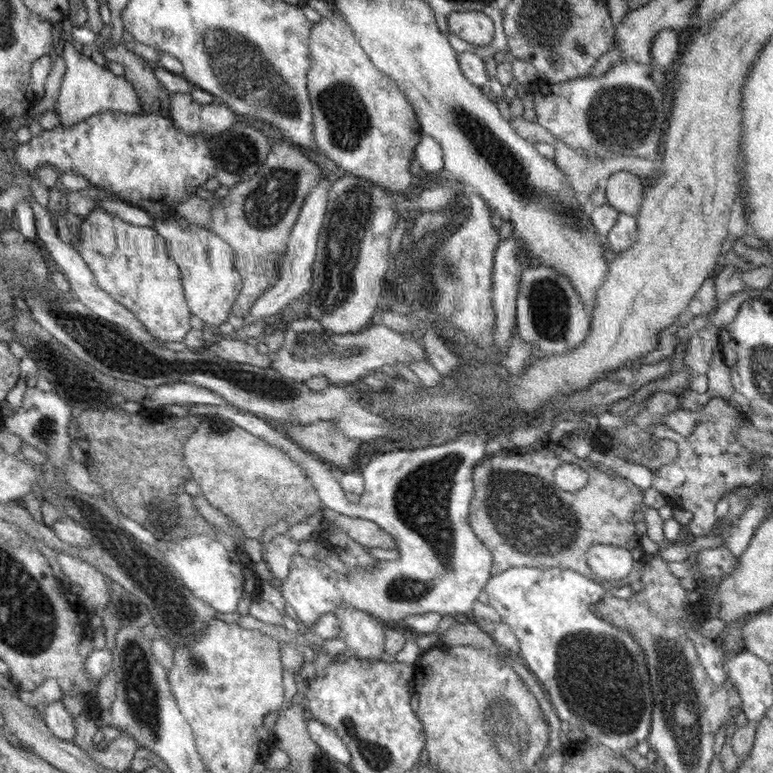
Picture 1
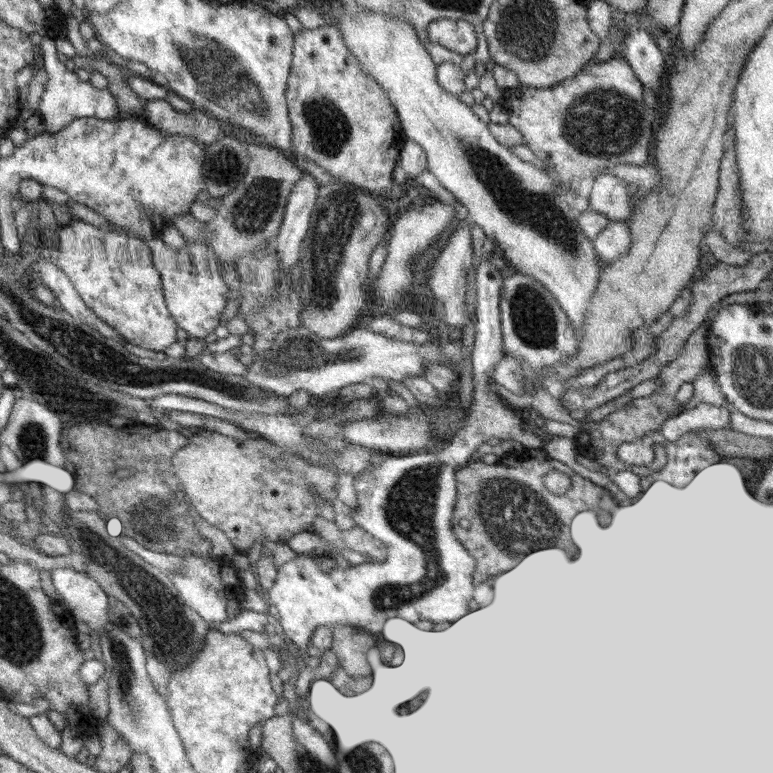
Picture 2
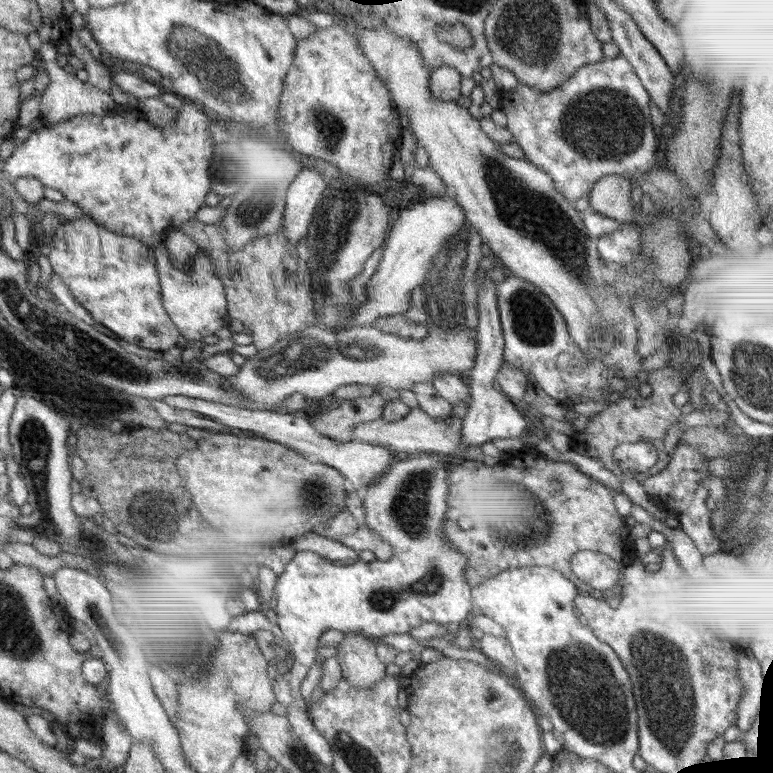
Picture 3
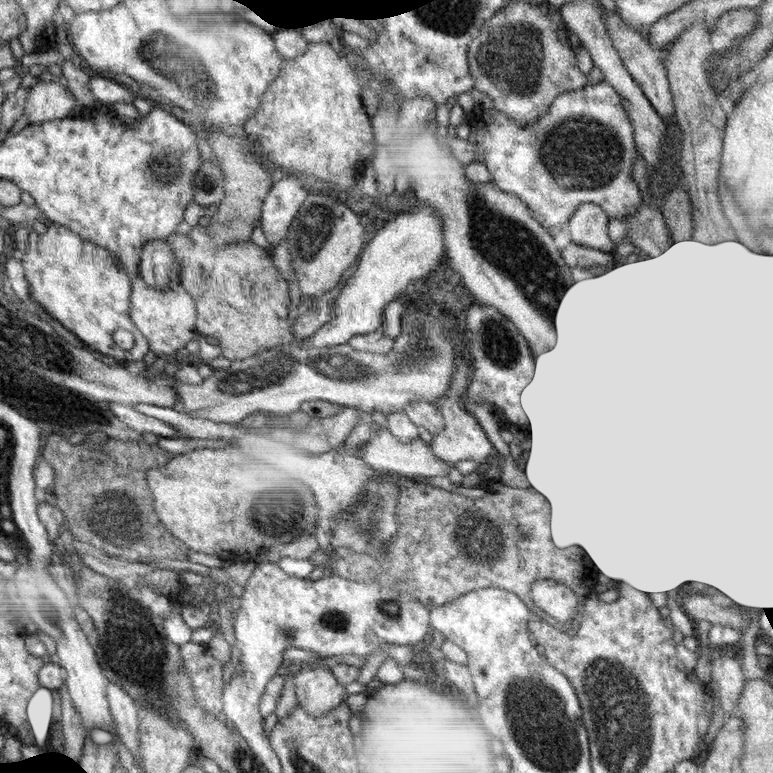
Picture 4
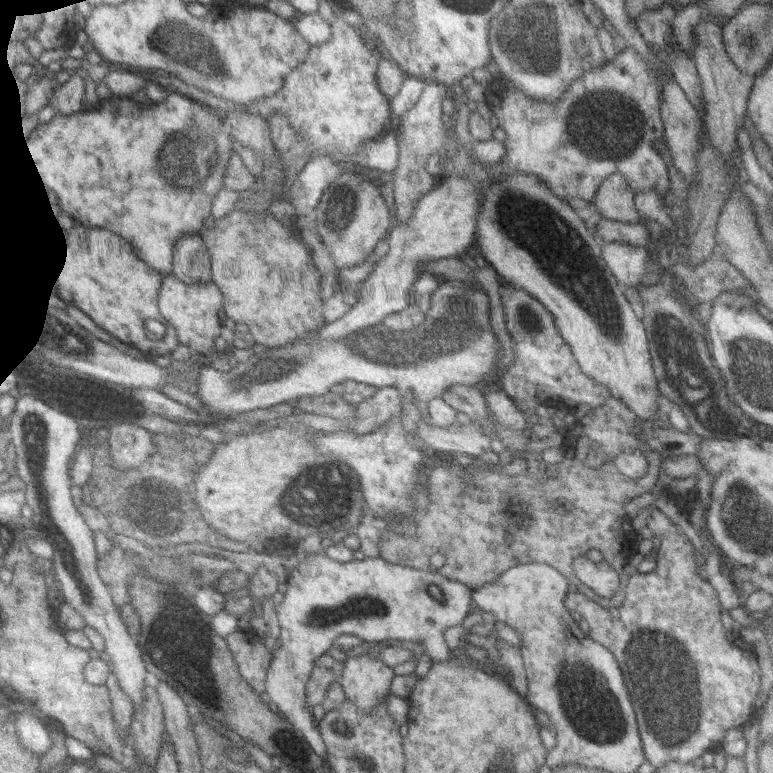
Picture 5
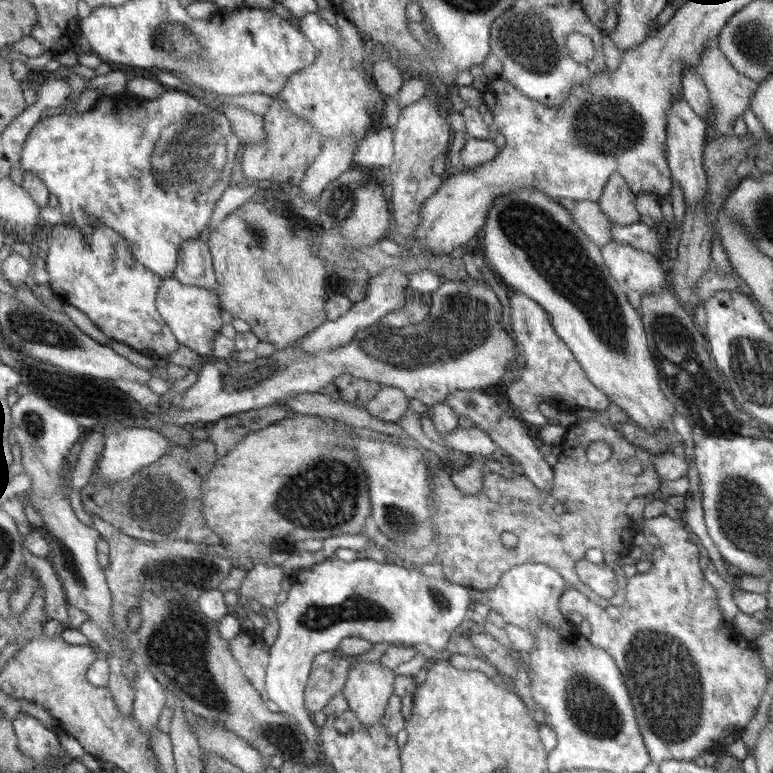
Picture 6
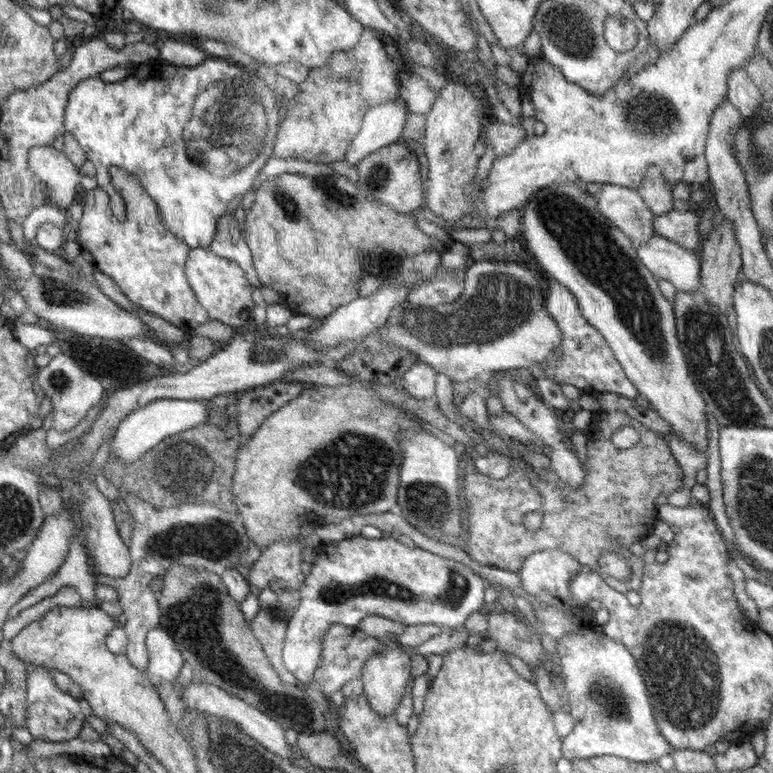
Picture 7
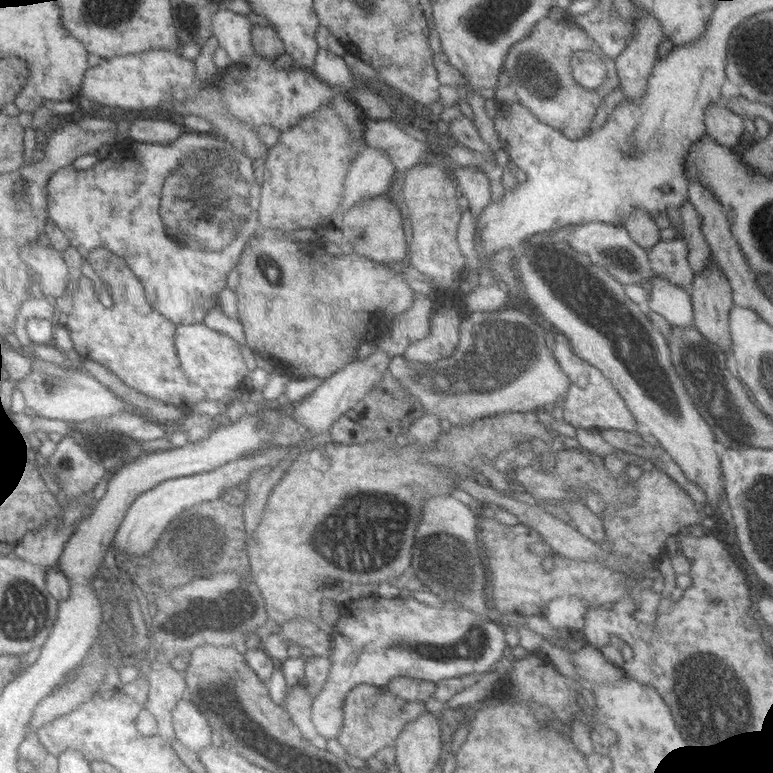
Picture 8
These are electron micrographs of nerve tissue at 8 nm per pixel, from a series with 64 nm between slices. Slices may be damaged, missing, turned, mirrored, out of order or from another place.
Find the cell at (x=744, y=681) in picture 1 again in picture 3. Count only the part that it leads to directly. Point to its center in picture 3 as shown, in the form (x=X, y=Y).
(x=751, y=672)

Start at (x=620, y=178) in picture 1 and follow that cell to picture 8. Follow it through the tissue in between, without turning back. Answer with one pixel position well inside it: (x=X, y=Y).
(x=642, y=227)

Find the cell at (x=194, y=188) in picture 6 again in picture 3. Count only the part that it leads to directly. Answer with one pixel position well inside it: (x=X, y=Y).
(x=141, y=180)

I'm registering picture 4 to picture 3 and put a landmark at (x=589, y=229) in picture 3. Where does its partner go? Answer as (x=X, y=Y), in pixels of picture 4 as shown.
(x=562, y=256)

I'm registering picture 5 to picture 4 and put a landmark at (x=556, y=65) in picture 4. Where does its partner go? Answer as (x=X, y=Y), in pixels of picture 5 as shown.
(x=574, y=38)

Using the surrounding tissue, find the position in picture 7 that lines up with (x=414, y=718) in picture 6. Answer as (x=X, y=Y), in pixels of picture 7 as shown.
(x=429, y=697)

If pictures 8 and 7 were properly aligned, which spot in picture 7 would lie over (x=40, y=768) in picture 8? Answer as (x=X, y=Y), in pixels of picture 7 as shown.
(x=8, y=676)

